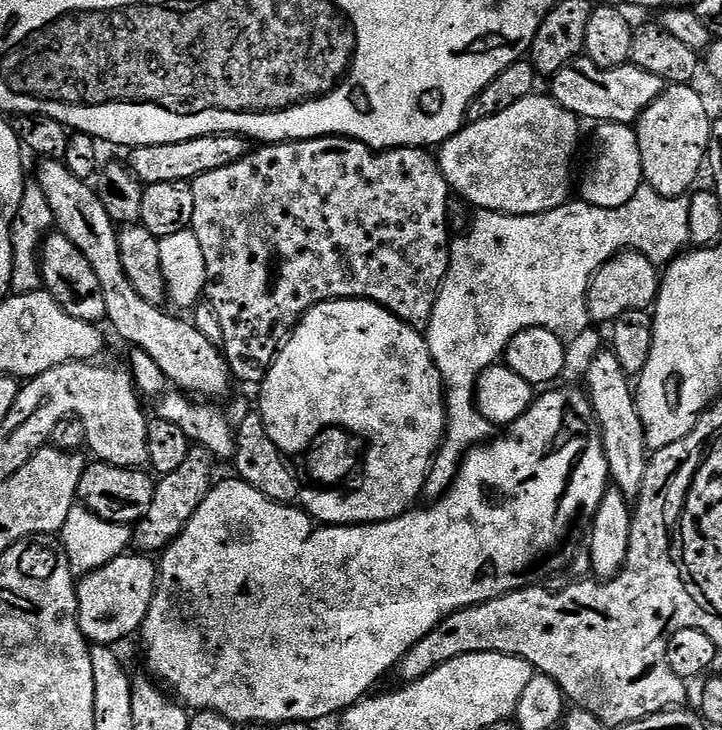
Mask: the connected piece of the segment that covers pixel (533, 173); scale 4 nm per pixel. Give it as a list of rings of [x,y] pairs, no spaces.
[[[533,94],[522,98],[522,102],[514,102],[514,106],[502,110],[502,114],[494,114],[490,118],[482,118],[482,122],[474,122],[473,124],[465,123],[460,129],[438,148],[438,163],[442,174],[446,178],[449,189],[459,199],[467,202],[473,209],[500,212],[502,215],[540,215],[543,212],[549,212],[555,208],[560,208],[563,204],[567,204],[574,192],[574,180],[572,184],[572,163],[576,160],[576,151],[580,148],[580,124],[581,117],[575,116],[570,110],[566,110],[559,102],[552,99],[551,95]]]

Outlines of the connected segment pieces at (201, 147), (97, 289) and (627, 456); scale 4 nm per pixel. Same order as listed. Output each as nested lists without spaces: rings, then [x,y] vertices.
[[[235,134],[199,136],[182,142],[151,144],[131,149],[132,157],[127,157],[126,163],[133,174],[140,179],[140,183],[145,186],[158,182],[182,182],[183,180],[191,182],[210,170],[222,170],[222,166],[230,166],[238,162],[248,155],[249,151],[249,141],[242,136]]]
[[[57,231],[45,236],[38,249],[38,263],[43,291],[49,292],[54,302],[58,302],[58,306],[62,306],[66,314],[70,314],[70,318],[78,318],[94,325],[107,321],[106,297],[102,294],[98,274],[94,274],[94,266],[86,262],[86,254],[82,254],[82,250],[78,250],[78,246],[70,242],[70,238]]]
[[[604,350],[589,362],[584,380],[588,400],[592,403],[592,415],[604,443],[611,483],[615,491],[620,492],[628,501],[635,502],[639,500],[642,484],[646,482],[650,449],[644,441],[644,423],[636,405],[630,377],[624,373],[622,365],[619,364],[618,358],[614,358],[612,351]]]

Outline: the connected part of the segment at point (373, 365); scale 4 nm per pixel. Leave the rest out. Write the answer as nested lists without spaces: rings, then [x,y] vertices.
[[[327,300],[321,304],[315,304],[309,312],[304,314],[297,324],[296,329],[292,331],[292,335],[288,337],[284,347],[273,360],[271,366],[268,367],[268,372],[264,376],[263,384],[259,385],[258,392],[260,392],[260,405],[258,411],[260,417],[264,419],[264,424],[268,428],[270,438],[274,442],[274,446],[278,446],[278,450],[286,458],[293,458],[292,456],[304,456],[304,476],[302,472],[303,484],[300,490],[300,498],[298,501],[299,507],[303,508],[313,521],[321,524],[377,524],[378,522],[386,522],[398,518],[403,512],[409,511],[417,503],[416,499],[421,499],[424,491],[424,483],[428,477],[428,472],[432,468],[432,460],[436,457],[436,451],[440,449],[440,442],[444,439],[446,431],[446,405],[444,403],[444,381],[440,379],[435,362],[432,361],[432,355],[428,349],[427,339],[417,329],[411,328],[406,322],[402,322],[395,316],[388,308],[383,308],[380,304],[375,304],[369,300]]]

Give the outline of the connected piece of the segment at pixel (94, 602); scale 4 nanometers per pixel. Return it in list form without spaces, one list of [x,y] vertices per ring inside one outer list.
[[[125,554],[106,562],[93,572],[83,573],[76,586],[78,598],[78,622],[89,645],[116,646],[127,636],[135,637],[144,625],[150,602],[156,593],[158,564],[148,554]]]

